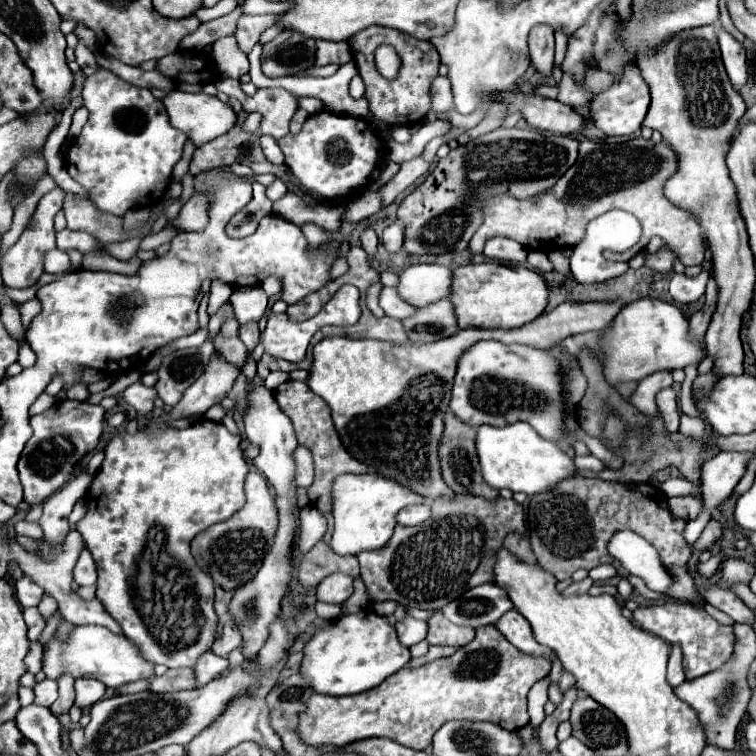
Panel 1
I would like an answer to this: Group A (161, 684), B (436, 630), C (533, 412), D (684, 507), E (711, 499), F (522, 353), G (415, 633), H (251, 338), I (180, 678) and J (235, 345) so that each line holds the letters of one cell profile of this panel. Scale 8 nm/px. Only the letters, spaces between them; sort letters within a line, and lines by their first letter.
A I
B
C F
D
E
G
H
J

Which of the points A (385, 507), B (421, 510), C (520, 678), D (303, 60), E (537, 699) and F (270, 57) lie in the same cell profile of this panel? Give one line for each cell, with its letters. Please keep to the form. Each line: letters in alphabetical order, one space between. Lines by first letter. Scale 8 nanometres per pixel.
A
B
C
D F
E

